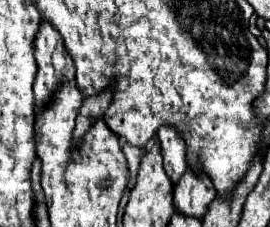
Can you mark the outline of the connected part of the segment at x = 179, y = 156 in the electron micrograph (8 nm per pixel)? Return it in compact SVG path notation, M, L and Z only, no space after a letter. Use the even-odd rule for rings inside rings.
M164 124L158 128L158 140L162 146L164 156L164 170L170 176L172 182L178 182L182 172L186 170L186 140L178 130L174 130L172 124Z

